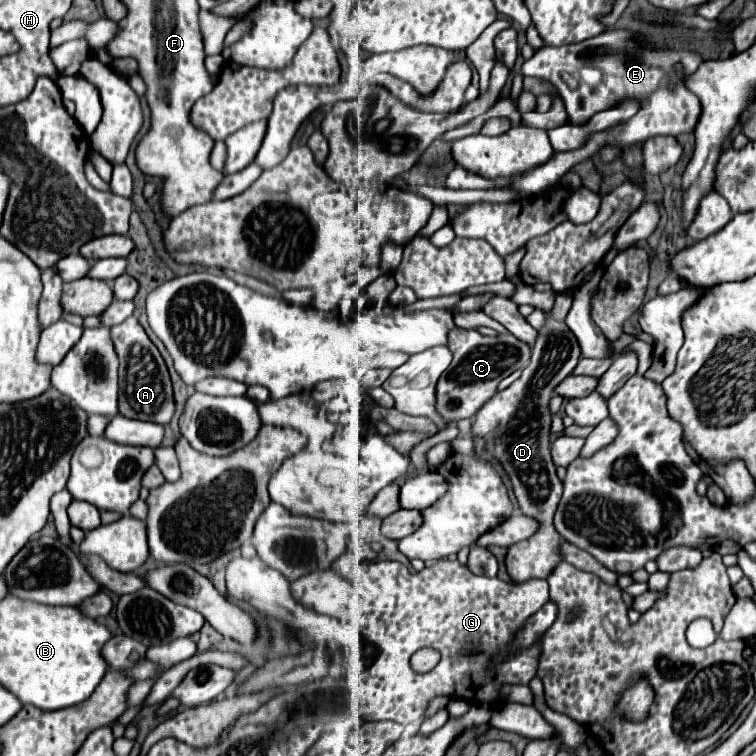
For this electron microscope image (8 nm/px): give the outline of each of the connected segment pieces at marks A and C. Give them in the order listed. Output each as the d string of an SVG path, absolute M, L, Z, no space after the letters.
M128 317L128 321L110 329L112 341L120 359L120 397L118 397L118 413L130 419L152 421L166 425L174 417L176 405L172 395L172 381L166 369L166 363L156 349L156 345L148 339L146 331L138 323L136 317Z
M454 327L448 333L448 349L454 359L436 383L436 411L448 423L470 419L496 393L500 381L520 367L520 357L530 357L530 347L510 333L484 337L478 331Z

